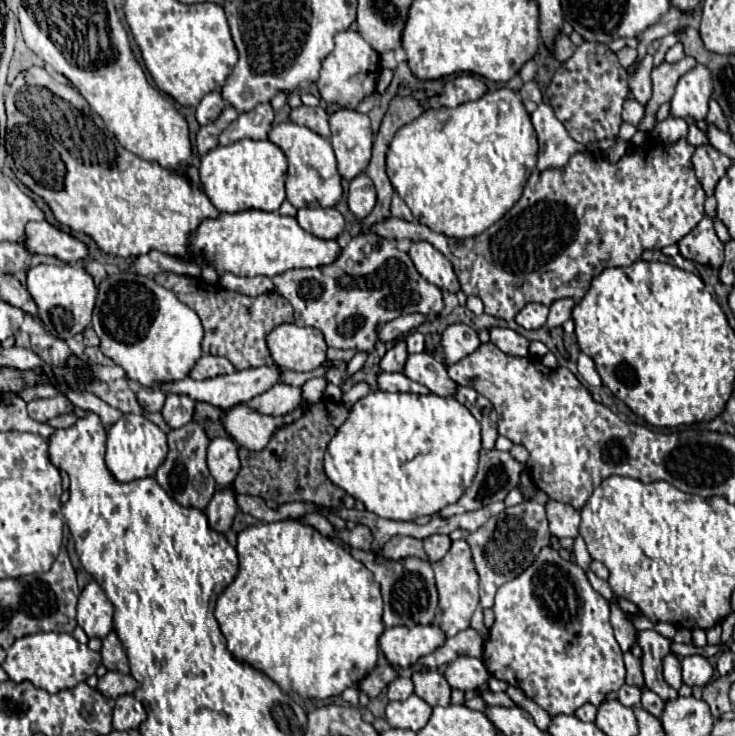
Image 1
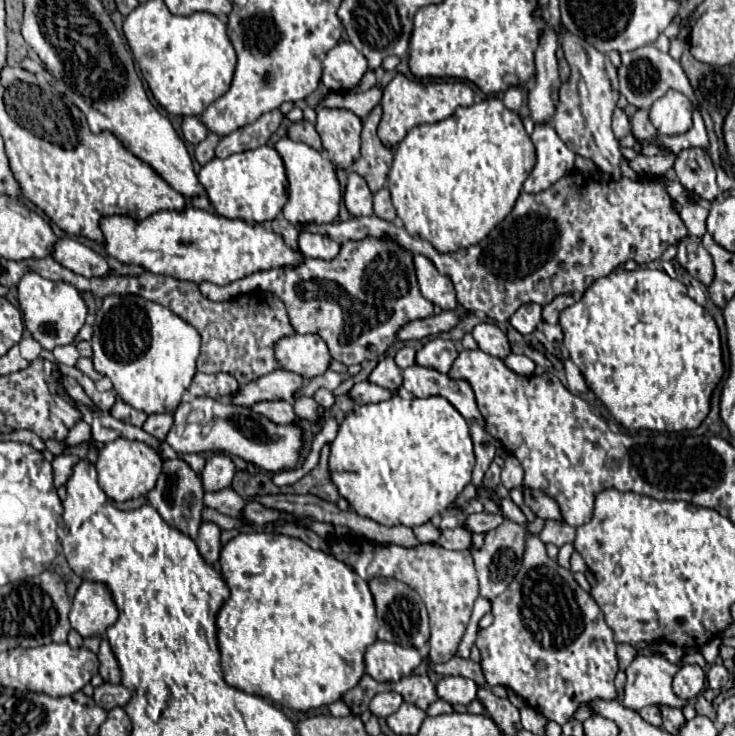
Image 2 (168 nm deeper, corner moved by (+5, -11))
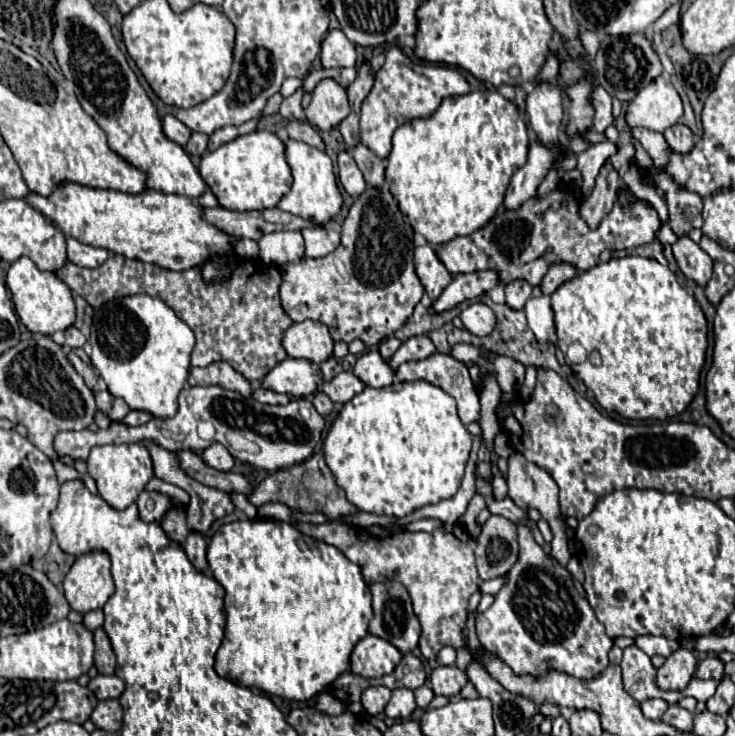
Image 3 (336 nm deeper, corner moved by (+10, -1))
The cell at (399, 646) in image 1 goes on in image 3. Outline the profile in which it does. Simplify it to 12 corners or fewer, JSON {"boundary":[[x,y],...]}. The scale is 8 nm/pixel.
{"boundary":[[376,635],[360,639],[350,671],[382,677],[394,671],[402,653]]}

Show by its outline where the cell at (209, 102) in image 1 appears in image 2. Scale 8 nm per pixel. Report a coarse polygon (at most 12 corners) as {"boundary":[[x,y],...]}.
{"boundary":[[185,117],[181,131],[191,145],[207,137],[205,125],[197,117]]}

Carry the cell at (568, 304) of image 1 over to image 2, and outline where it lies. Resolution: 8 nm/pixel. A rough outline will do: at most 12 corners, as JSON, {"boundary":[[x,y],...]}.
{"boundary":[[559,295],[543,307],[543,319],[557,323],[559,313],[573,305],[573,295]]}

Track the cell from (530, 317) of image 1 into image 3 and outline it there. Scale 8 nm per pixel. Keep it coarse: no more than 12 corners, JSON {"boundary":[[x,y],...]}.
{"boundary":[[526,281],[506,285],[506,305],[510,309],[524,309],[532,295]]}

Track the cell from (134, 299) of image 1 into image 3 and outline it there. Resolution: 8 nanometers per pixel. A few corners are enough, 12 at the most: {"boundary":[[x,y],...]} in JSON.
{"boundary":[[162,299],[100,305],[90,361],[114,397],[176,413],[196,337]]}

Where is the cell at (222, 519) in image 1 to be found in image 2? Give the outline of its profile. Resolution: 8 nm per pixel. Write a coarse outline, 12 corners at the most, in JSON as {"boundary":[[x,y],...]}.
{"boundary":[[199,527],[197,549],[205,563],[215,565],[221,551],[221,529]]}

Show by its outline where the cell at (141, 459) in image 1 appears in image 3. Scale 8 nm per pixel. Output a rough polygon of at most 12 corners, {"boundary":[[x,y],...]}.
{"boundary":[[142,443],[98,445],[88,475],[100,497],[126,509],[154,477]]}

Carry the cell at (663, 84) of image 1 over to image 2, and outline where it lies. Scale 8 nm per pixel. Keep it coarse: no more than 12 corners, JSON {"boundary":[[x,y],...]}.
{"boundary":[[655,45],[621,53],[619,93],[649,109],[667,89],[695,101],[679,61]]}

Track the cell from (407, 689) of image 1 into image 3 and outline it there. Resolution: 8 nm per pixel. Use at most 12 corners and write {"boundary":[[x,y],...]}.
{"boundary":[[384,685],[364,689],[362,705],[370,715],[382,713],[392,691]]}

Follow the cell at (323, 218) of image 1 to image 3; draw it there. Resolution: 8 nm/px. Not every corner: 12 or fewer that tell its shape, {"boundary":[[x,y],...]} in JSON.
{"boundary":[[302,229],[308,257],[324,257],[340,245],[332,229]]}

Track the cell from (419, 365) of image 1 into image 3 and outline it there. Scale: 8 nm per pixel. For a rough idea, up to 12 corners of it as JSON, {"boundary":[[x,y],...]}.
{"boundary":[[434,353],[396,369],[400,381],[424,379],[458,403],[464,425],[480,421],[468,367]]}

